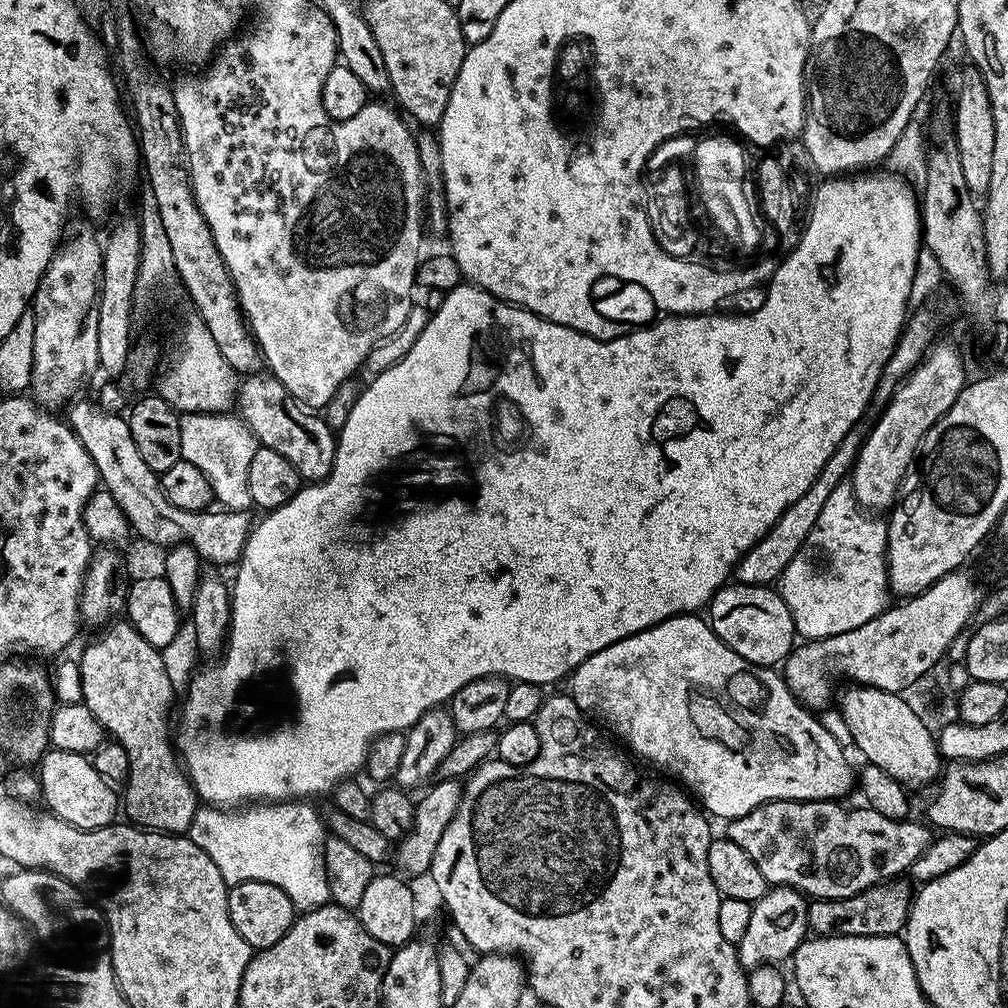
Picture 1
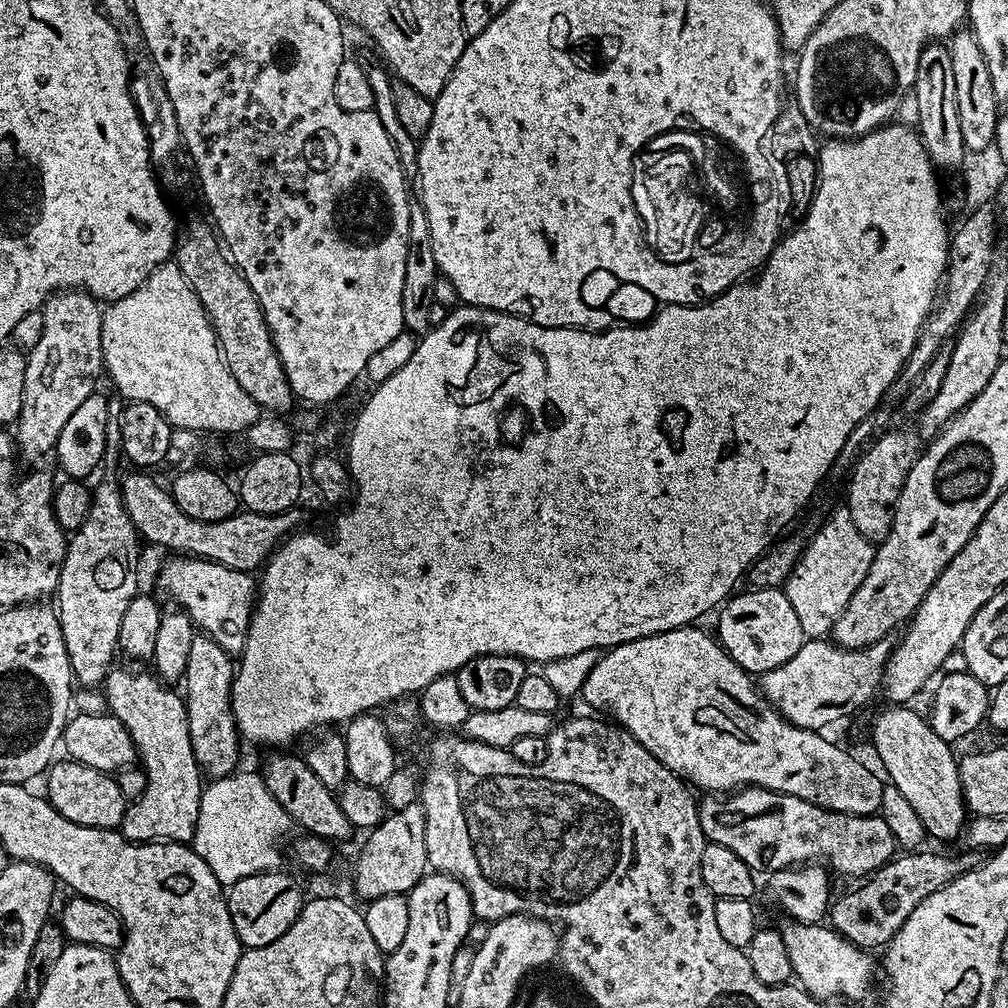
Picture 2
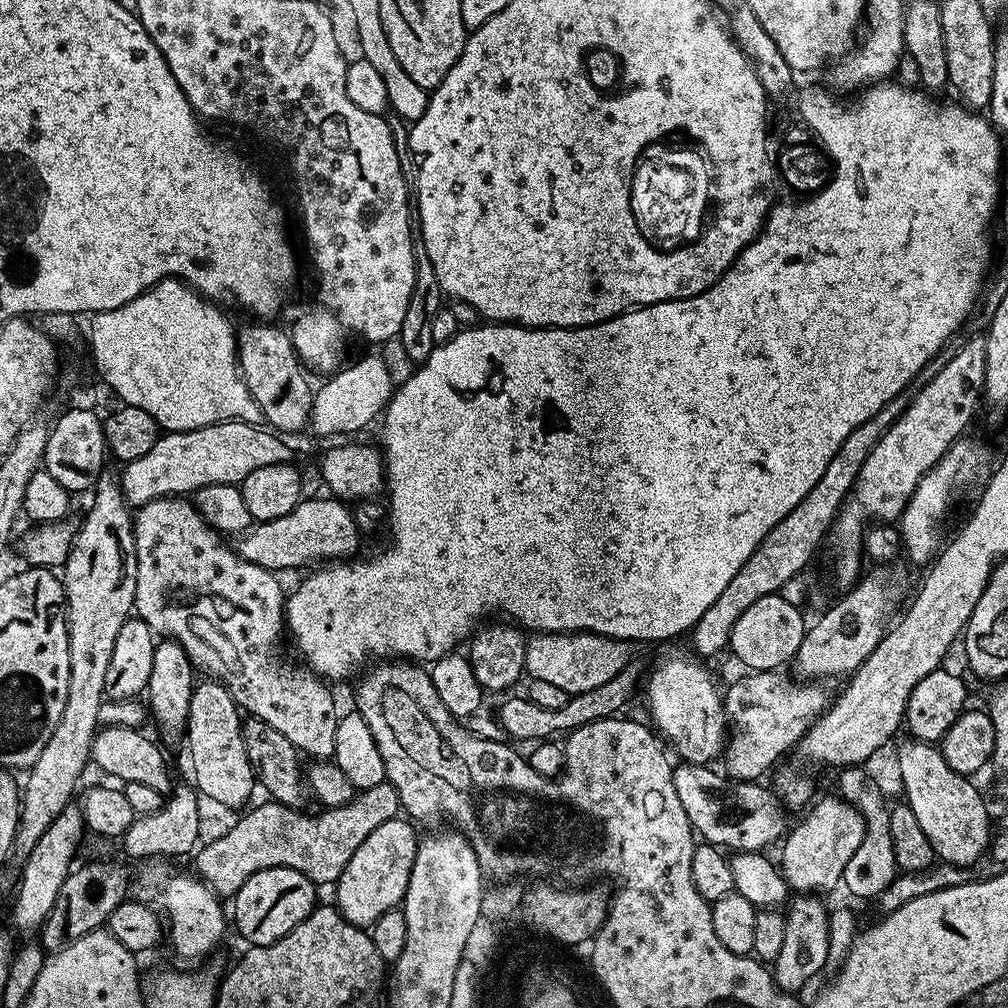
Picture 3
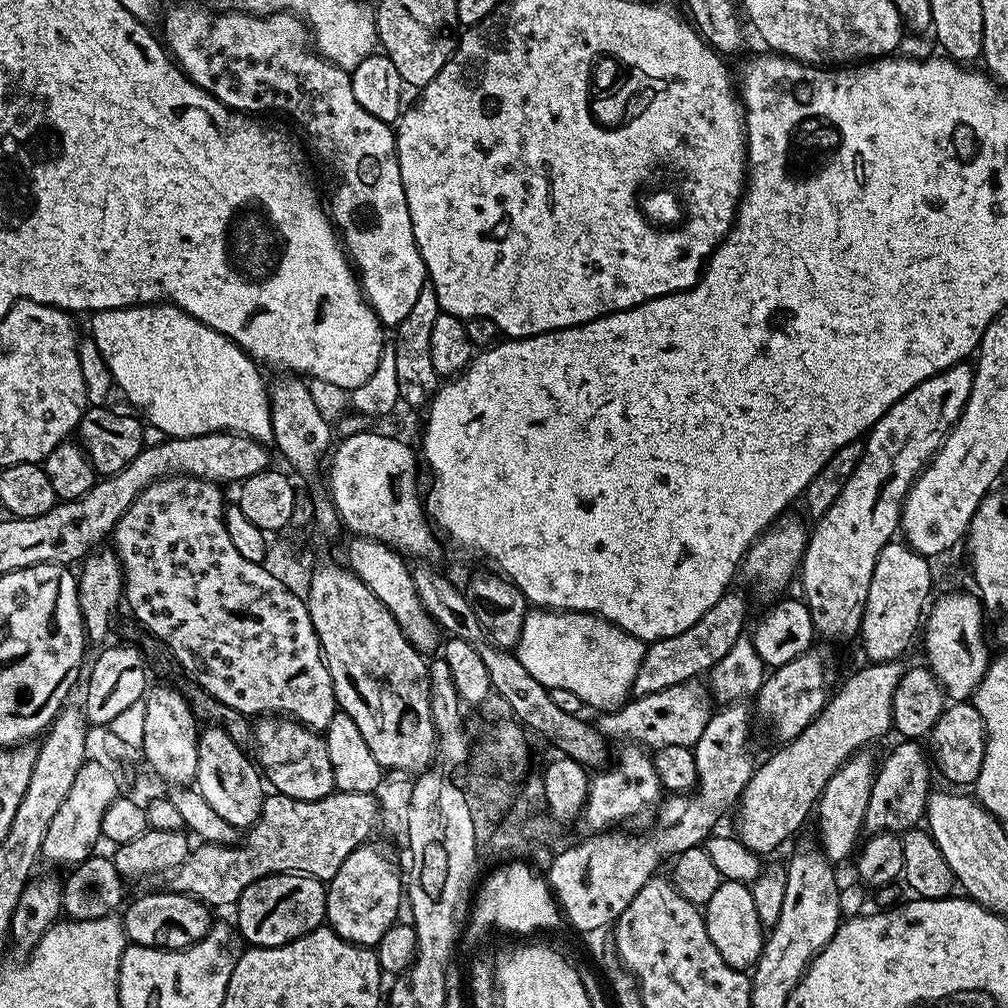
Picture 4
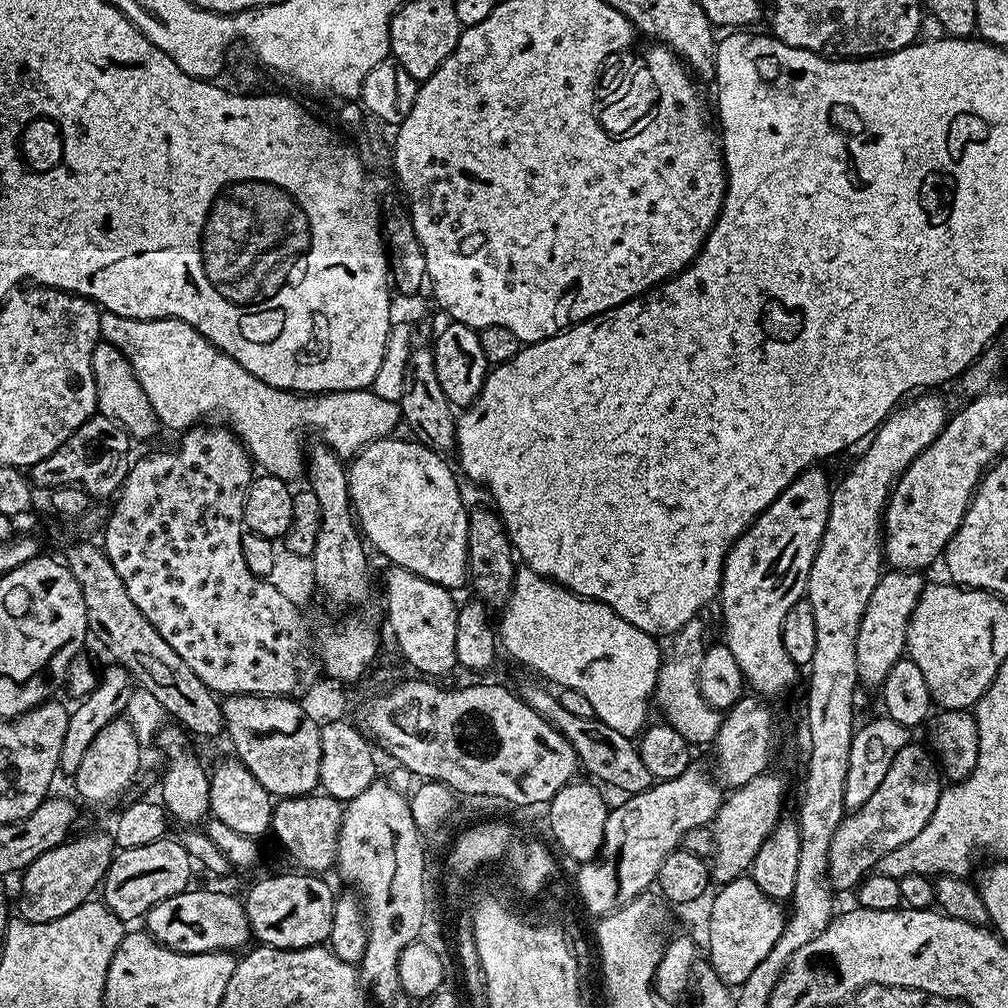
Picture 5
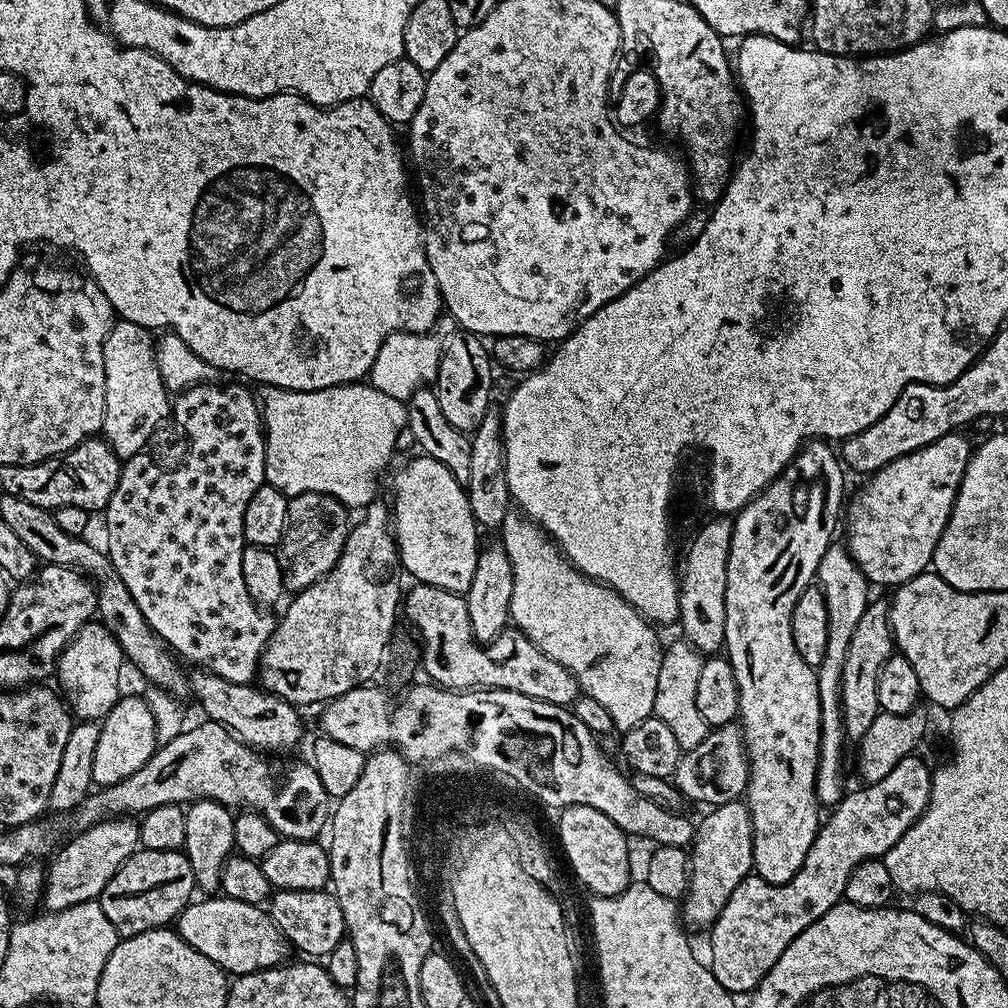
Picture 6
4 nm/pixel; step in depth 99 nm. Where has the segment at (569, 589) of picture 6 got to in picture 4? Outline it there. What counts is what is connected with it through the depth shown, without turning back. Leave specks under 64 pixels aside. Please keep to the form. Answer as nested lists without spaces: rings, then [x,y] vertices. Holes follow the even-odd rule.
[[[532,610],[522,622],[520,640],[514,653],[518,662],[526,668],[531,677],[536,678],[545,688],[570,690],[578,694],[581,705],[588,704],[595,710],[618,709],[629,699],[632,683],[644,661],[645,641],[630,635],[616,624],[594,616],[590,612],[561,612],[559,610]]]

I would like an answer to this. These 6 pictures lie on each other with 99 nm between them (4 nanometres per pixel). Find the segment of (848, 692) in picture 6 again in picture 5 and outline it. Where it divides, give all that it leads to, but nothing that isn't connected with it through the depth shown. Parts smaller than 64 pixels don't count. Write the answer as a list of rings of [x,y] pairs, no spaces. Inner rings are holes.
[[[885,571],[874,586],[874,594],[870,594],[870,602],[866,602],[866,614],[862,614],[862,626],[858,626],[858,678],[865,689],[879,689],[894,662],[905,659],[908,623],[926,583],[920,576],[919,571]]]

